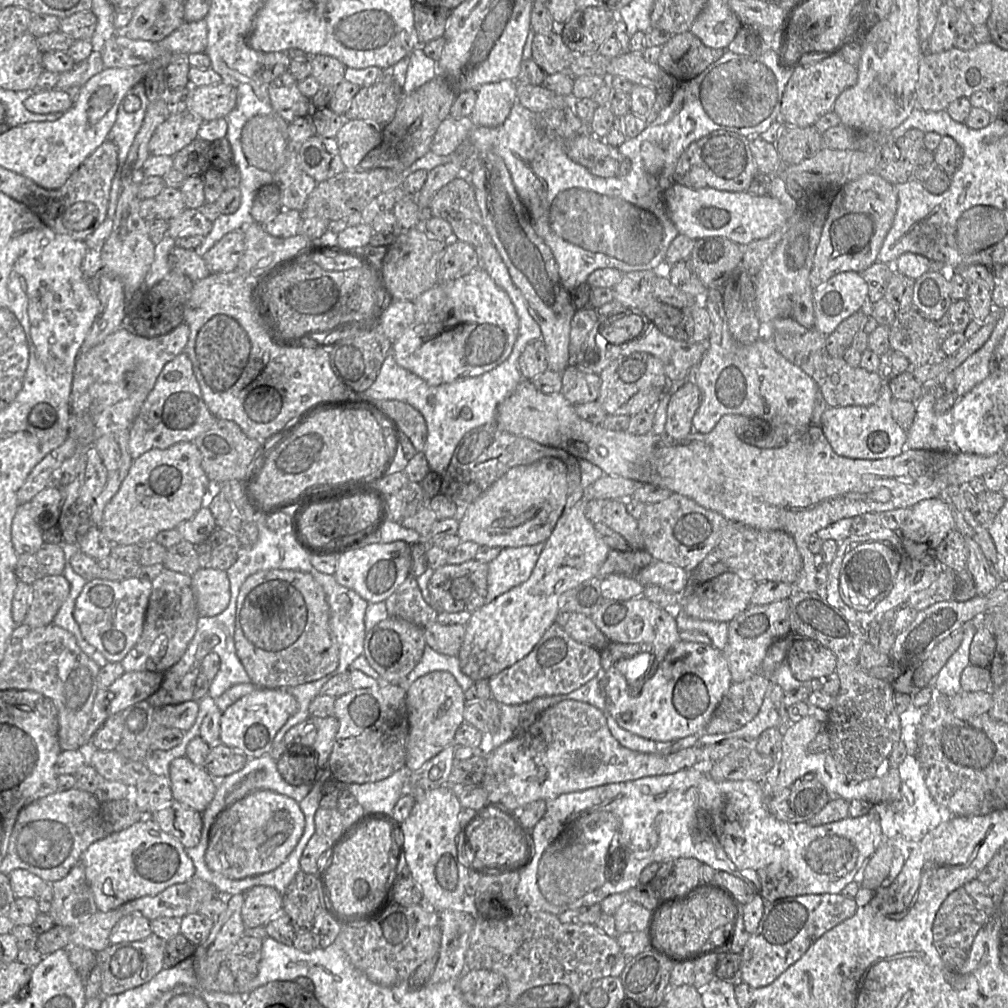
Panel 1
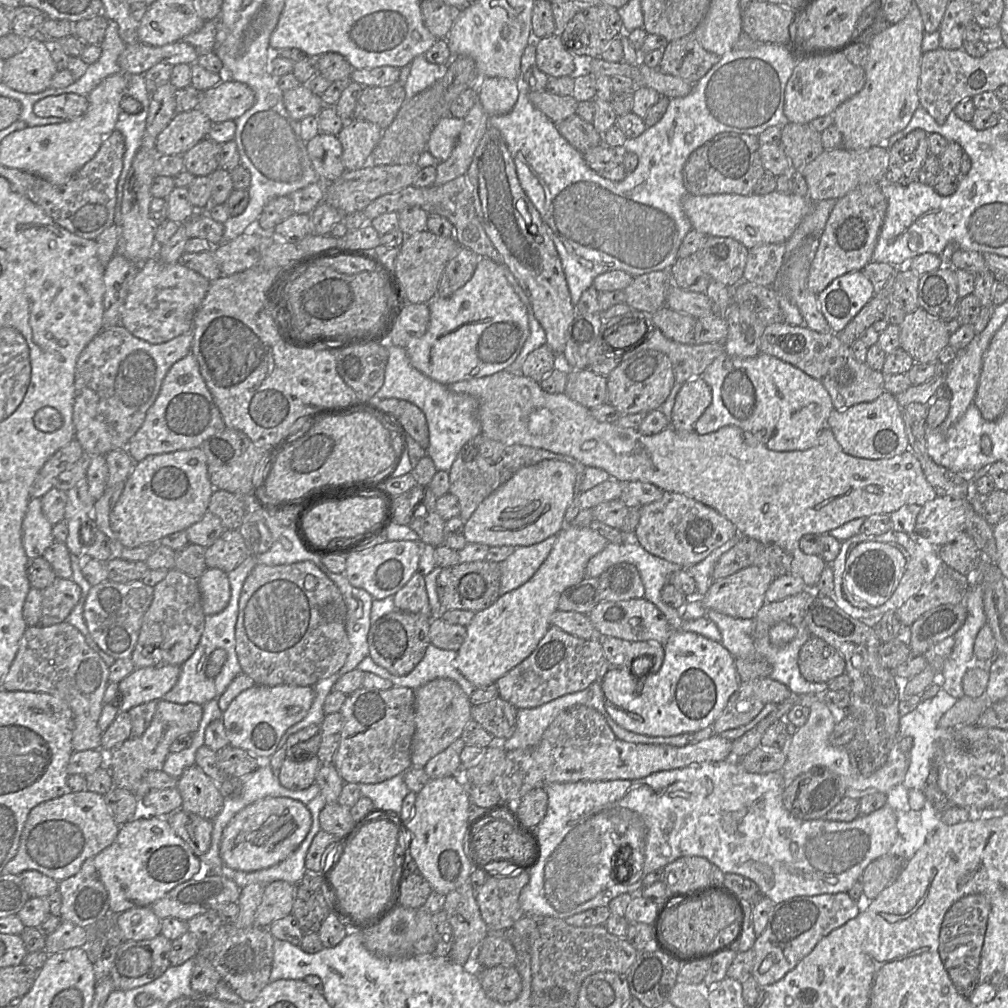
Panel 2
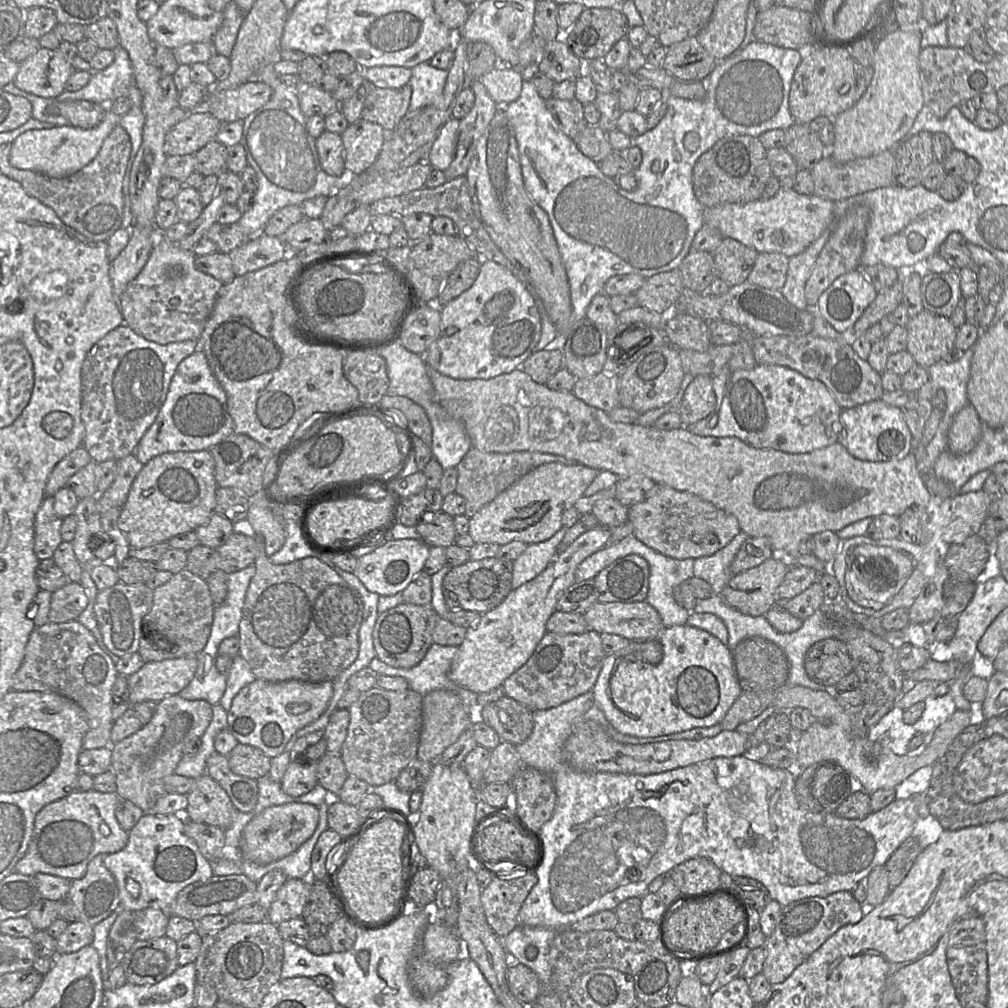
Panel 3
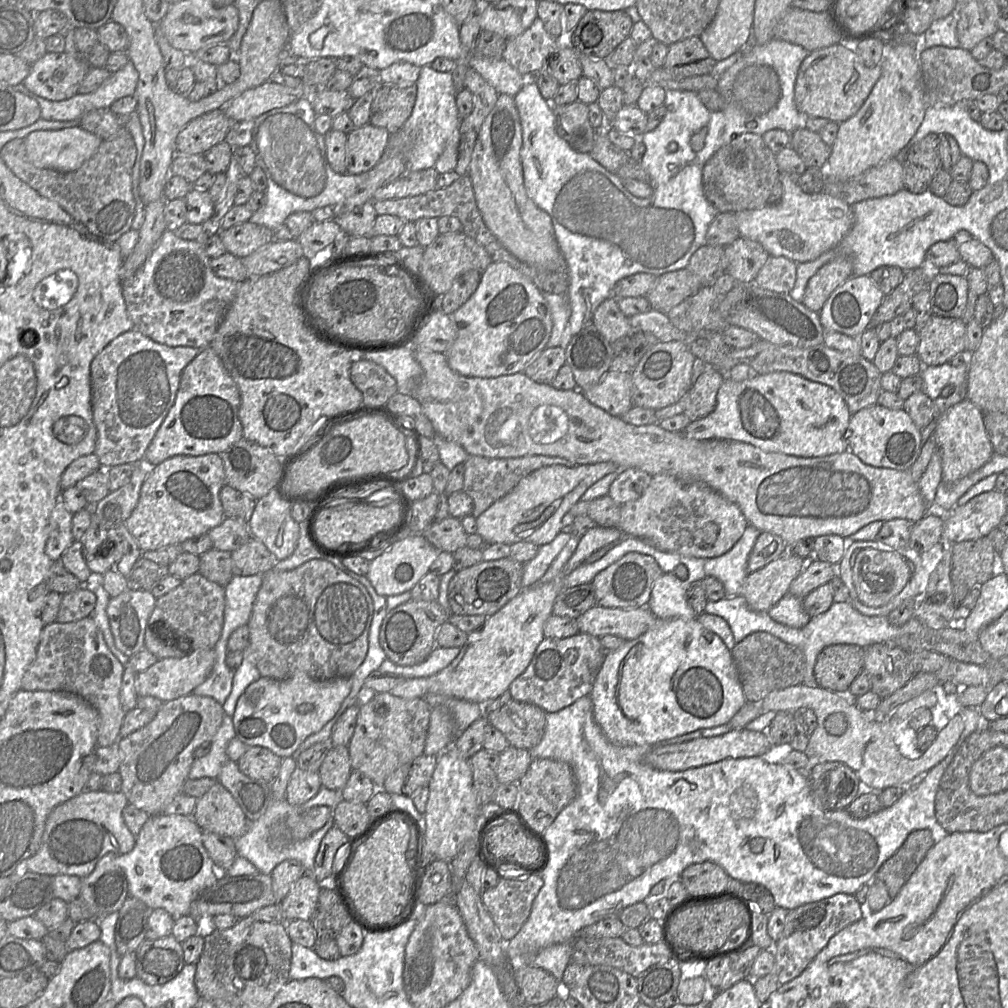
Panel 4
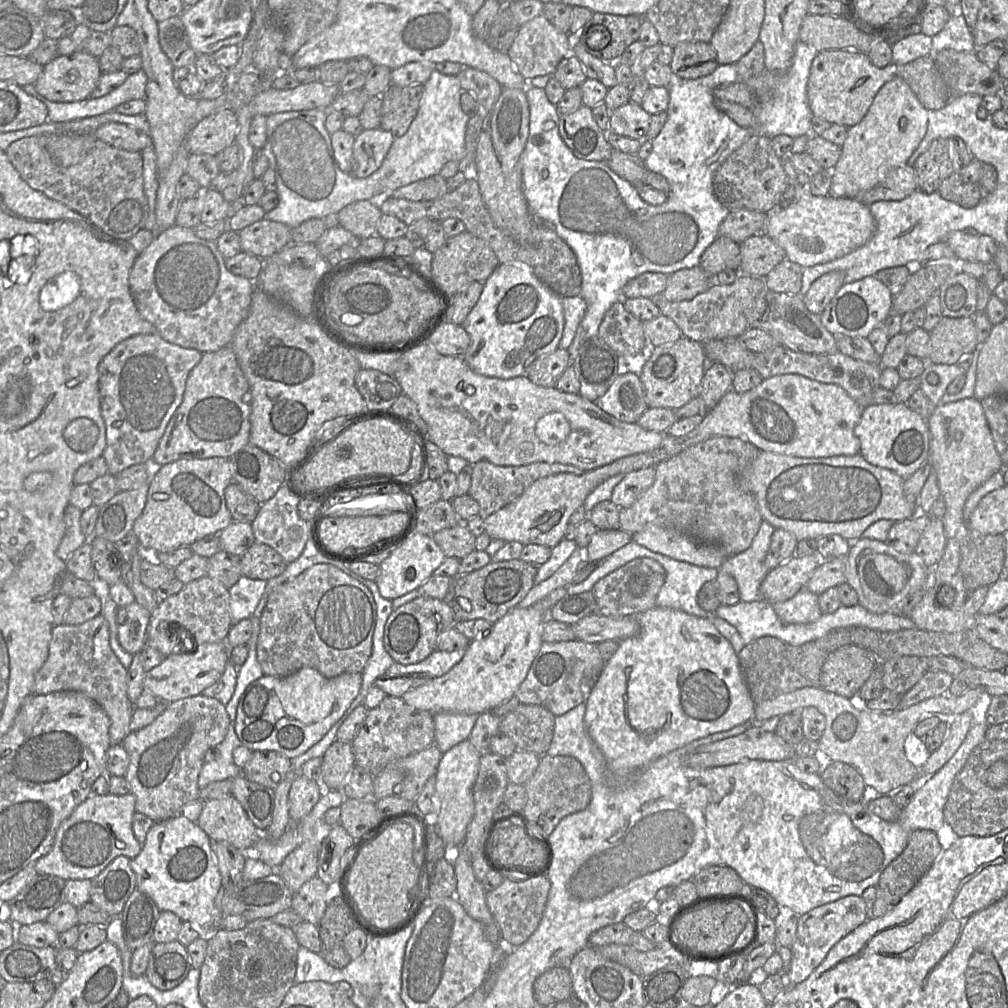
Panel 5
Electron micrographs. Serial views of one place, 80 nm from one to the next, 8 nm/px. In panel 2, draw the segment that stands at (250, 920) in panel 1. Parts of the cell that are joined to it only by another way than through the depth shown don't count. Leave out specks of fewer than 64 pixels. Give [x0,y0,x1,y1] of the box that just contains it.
[255,881,296,927]

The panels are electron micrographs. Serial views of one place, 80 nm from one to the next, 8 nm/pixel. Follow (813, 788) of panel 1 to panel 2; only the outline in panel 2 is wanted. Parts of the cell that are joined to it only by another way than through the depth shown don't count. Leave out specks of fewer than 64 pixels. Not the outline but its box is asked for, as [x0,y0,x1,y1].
[783,766,846,820]

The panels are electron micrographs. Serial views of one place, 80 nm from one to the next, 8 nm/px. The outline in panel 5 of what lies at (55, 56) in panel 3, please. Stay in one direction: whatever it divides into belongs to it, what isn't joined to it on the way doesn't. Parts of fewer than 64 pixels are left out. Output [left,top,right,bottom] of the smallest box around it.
[33,51,101,103]

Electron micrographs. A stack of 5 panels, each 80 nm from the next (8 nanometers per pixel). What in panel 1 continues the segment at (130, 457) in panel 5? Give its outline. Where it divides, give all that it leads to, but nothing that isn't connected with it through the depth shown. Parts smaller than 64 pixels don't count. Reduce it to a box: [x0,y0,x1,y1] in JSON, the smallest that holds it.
[71,323,190,438]

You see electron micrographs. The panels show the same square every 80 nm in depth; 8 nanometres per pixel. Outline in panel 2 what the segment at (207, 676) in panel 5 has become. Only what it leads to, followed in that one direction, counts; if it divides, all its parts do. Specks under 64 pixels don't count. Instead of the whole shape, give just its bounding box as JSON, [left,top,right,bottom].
[118,665,180,712]

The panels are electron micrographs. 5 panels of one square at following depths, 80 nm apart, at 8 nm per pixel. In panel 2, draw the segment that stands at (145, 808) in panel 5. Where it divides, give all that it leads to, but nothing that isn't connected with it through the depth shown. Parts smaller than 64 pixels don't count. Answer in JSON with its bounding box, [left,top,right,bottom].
[109,700,203,801]

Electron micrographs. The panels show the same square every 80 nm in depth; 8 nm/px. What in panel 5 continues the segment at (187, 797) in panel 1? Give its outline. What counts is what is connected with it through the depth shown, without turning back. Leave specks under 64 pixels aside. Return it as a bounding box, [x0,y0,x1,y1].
[196,797,265,853]

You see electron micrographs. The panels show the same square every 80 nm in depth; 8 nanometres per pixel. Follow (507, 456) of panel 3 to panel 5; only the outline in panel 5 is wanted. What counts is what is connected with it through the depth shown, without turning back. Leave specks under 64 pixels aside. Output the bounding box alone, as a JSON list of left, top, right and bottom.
[468,460,584,520]

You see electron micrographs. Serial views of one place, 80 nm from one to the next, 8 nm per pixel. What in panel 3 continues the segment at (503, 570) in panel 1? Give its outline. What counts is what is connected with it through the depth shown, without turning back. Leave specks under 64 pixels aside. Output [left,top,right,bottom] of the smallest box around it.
[512,527,566,589]

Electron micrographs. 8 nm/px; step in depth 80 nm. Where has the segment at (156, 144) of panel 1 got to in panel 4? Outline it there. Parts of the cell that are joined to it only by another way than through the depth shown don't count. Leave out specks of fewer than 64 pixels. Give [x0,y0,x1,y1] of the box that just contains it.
[177,110,233,155]

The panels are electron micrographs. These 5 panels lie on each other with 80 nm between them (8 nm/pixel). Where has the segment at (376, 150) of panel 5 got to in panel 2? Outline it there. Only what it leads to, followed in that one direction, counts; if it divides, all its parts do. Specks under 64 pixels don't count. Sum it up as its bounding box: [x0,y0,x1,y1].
[337,120,383,170]

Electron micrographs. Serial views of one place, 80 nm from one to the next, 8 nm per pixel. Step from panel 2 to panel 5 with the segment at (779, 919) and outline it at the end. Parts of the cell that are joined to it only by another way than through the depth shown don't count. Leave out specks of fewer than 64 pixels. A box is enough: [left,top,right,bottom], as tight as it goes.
[784,895,870,987]

